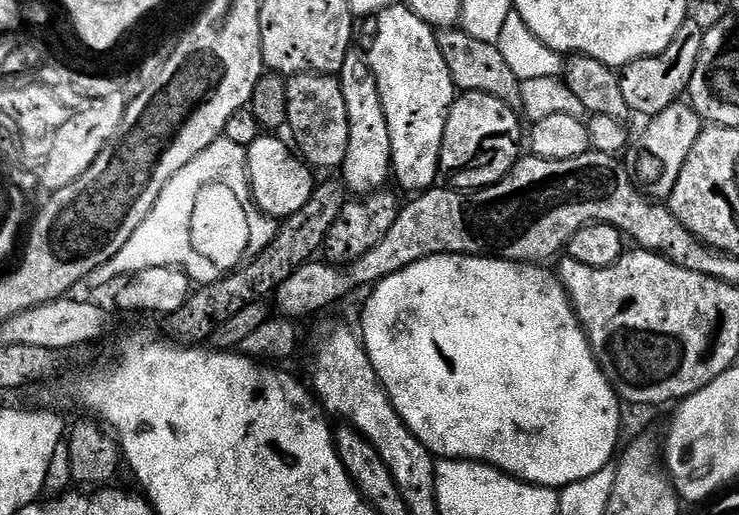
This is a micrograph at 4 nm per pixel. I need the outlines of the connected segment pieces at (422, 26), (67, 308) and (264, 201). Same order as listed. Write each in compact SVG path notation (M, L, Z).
M401 4L380 9L375 20L376 33L372 36L372 45L366 48L366 55L370 70L378 82L378 94L382 98L382 110L386 114L386 126L390 130L392 176L406 191L412 192L408 194L419 194L433 187L441 175L442 134L446 130L448 111L452 109L458 89L446 66L446 58L432 25Z
M63 297L23 312L2 326L3 343L64 349L107 337L113 330L113 316L104 308L90 302Z
M260 134L256 141L246 148L246 171L250 194L256 198L257 204L274 216L287 218L294 215L306 202L310 202L314 179L313 169L293 149L287 139L279 140L276 134Z

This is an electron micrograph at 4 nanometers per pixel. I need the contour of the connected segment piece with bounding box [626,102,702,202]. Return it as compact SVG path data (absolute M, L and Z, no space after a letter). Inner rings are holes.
M677 102L662 110L647 121L648 129L640 136L636 144L636 152L627 153L626 167L629 173L636 174L639 170L649 180L647 199L652 202L667 201L678 182L680 168L686 162L694 142L702 131L700 115L692 109L691 103ZM632 152L632 153L631 153Z

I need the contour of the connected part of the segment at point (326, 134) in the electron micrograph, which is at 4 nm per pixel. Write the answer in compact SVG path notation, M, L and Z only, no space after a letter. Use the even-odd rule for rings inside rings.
M300 72L297 76L287 77L287 82L287 131L292 131L291 139L294 144L294 139L296 139L295 147L298 149L299 155L309 165L315 166L317 169L319 169L318 167L324 168L328 164L328 152L343 153L344 147L348 145L348 111L346 110L346 98L342 98L339 79L335 75L322 72Z

